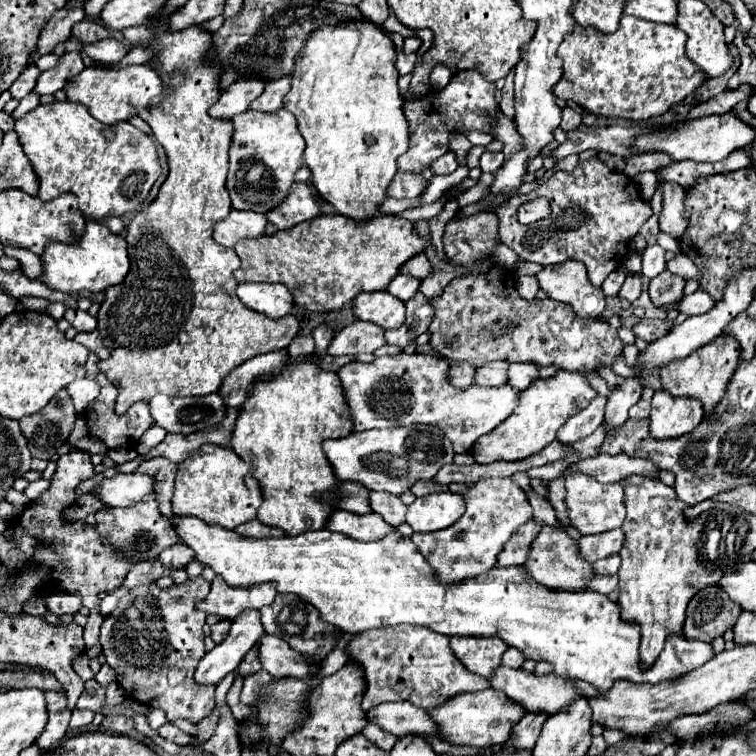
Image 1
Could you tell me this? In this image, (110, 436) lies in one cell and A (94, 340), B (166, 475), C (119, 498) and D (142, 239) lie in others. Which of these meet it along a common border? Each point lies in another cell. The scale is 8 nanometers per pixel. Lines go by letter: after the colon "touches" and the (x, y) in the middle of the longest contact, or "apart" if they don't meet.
A: touches (95, 354)
B: apart
C: apart
D: touches (111, 382)

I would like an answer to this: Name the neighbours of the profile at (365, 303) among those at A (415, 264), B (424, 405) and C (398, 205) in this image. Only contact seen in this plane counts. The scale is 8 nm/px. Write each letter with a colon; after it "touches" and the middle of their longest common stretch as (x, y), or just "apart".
A: apart
B: apart
C: apart

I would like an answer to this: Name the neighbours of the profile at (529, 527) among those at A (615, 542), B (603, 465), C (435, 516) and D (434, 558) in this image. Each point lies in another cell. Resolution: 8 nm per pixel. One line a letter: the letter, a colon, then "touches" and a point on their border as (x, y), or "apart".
A: apart
B: apart
C: apart
D: touches (509, 538)

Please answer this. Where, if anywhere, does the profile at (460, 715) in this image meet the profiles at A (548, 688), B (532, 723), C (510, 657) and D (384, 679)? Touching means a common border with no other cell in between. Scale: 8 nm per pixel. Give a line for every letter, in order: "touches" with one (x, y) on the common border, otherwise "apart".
A: touches (510, 698)
B: touches (513, 727)
C: apart
D: touches (459, 694)

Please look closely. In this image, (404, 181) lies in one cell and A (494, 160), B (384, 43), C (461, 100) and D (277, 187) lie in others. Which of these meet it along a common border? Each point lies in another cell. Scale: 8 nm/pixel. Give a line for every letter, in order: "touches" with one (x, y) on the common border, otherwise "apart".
A: apart
B: touches (389, 183)
C: touches (409, 171)
D: apart

